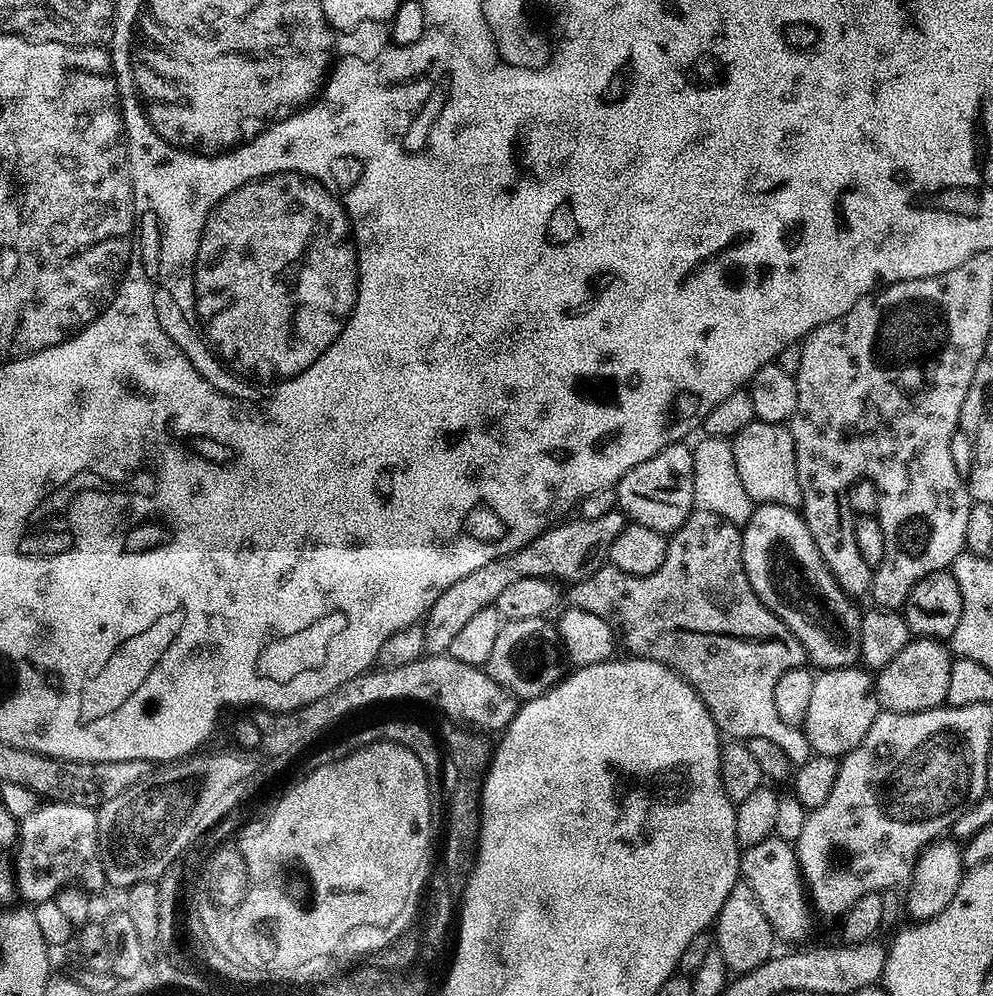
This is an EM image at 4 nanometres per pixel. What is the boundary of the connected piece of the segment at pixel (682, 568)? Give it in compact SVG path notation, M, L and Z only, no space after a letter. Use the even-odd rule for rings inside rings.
M697 510L677 532L671 533L662 570L649 576L631 576L617 568L604 566L590 579L575 585L571 592L571 607L598 614L602 622L612 627L623 647L625 644L632 651L629 653L633 657L656 660L679 672L695 688L725 737L733 736L736 742L774 742L774 746L782 750L782 754L793 766L805 764L812 759L814 753L807 735L801 729L786 726L786 722L778 718L778 706L774 706L774 690L778 690L778 682L786 673L805 667L809 663L808 654L799 636L783 623L779 615L772 613L759 601L750 586L744 565L744 536L737 525L713 512ZM740 628L756 628L756 632L764 632L766 638L782 640L782 648L774 650L778 652L774 658L774 668L772 662L766 662L768 666L764 666L756 664L760 662L758 658L744 656L742 648L732 640L732 632Z

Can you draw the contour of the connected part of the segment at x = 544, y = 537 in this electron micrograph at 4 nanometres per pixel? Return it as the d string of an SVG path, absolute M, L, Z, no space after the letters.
M617 510L610 513L610 518L598 518L597 520L586 520L576 518L573 524L560 522L542 533L537 540L530 542L522 550L511 552L509 556L504 556L500 560L504 564L504 582L520 582L522 572L524 574L546 574L546 572L556 572L568 576L568 578L578 578L578 570L588 556L588 552L598 546L600 542L606 545L618 539L626 527L626 516L623 511Z

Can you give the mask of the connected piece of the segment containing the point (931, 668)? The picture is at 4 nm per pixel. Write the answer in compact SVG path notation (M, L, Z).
M913 639L906 650L902 650L902 654L898 654L894 662L890 662L890 666L879 669L874 680L876 701L884 712L893 712L899 716L943 708L948 702L953 663L953 653L941 641Z

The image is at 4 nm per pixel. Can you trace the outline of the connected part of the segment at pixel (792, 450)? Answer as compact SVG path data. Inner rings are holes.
M759 422L751 424L746 426L746 430L742 430L742 434L736 436L732 449L734 450L734 462L738 462L738 475L742 478L742 486L746 486L746 494L750 494L753 505L781 504L794 509L799 509L803 505L804 495L798 478L796 440L792 436L791 427Z

